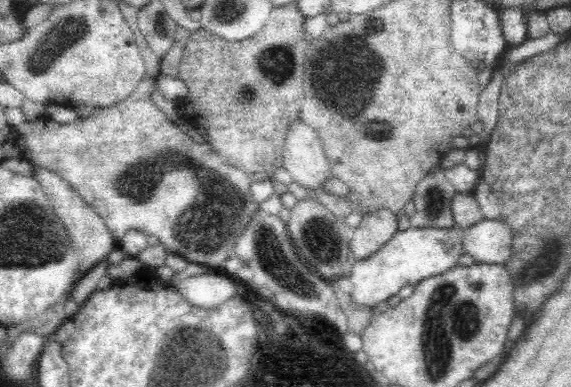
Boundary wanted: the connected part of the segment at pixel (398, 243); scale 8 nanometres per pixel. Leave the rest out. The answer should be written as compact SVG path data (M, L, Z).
M409 227L397 231L377 252L352 265L350 280L352 289L349 293L352 302L375 308L387 301L392 295L398 294L405 285L415 286L420 280L429 278L456 267L459 256L464 254L463 229L451 228L417 228Z

